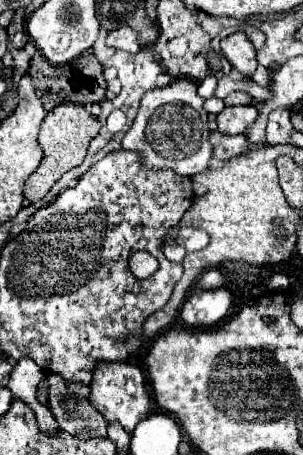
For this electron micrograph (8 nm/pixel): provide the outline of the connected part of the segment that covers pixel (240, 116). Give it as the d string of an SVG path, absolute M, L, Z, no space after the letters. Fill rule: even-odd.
M245 105L245 107L225 107L217 115L217 129L223 135L237 135L247 129L257 119L259 113L255 105Z

